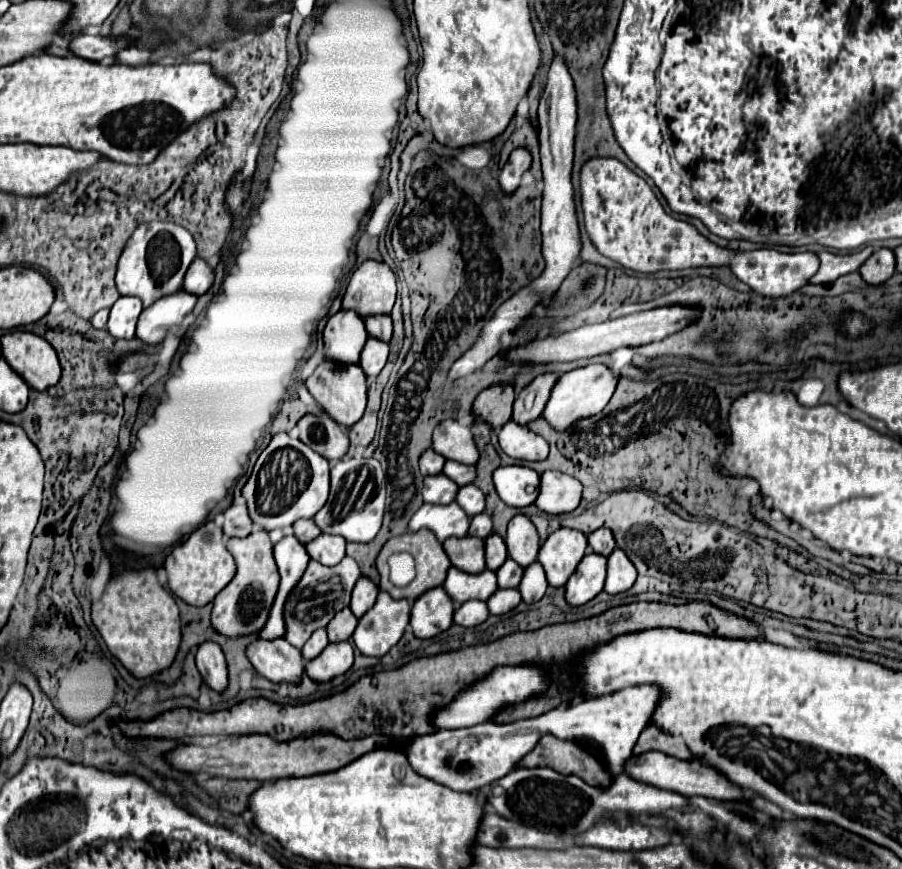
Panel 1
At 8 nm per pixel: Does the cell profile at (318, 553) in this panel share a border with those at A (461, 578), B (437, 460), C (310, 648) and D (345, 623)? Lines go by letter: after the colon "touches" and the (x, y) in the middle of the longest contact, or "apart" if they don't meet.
A: apart
B: apart
C: apart
D: apart

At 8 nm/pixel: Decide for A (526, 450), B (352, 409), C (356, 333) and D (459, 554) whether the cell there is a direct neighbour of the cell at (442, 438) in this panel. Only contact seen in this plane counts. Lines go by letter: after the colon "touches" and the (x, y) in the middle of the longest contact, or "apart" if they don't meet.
A: apart
B: apart
C: apart
D: apart

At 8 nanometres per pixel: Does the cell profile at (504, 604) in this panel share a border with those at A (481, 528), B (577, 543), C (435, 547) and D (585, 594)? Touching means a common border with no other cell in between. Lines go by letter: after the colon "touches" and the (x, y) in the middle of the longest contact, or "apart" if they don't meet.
A: apart
B: apart
C: apart
D: apart

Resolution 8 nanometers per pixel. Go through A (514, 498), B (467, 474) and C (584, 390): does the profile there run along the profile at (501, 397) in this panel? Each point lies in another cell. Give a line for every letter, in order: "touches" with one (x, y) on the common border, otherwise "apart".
A: apart
B: apart
C: apart

